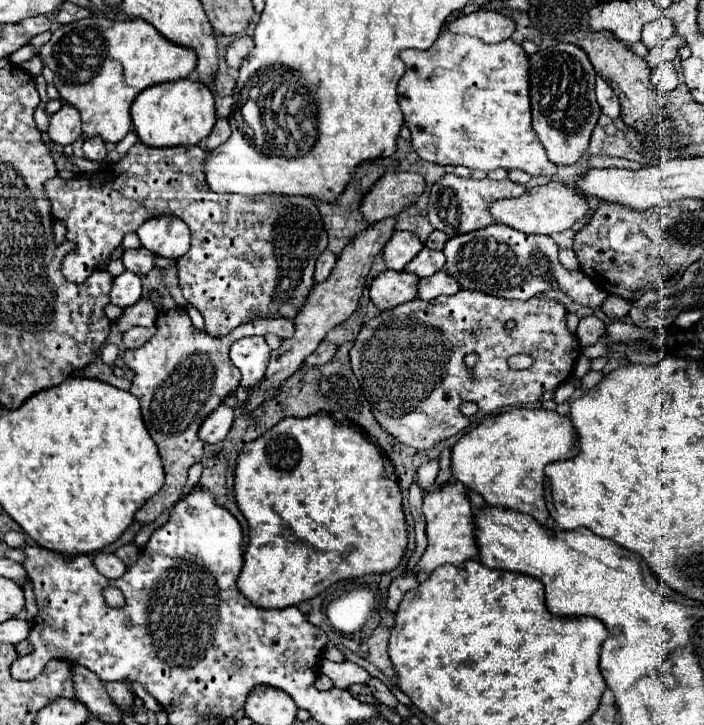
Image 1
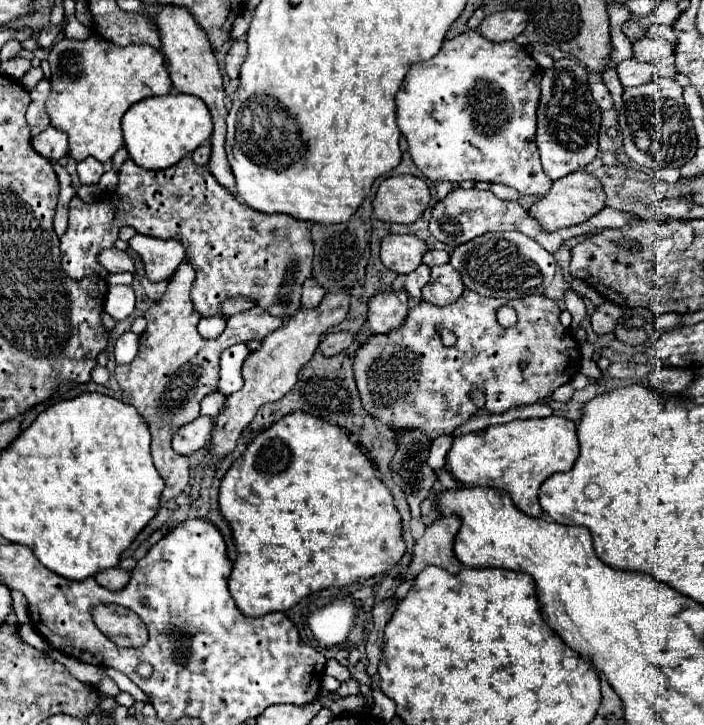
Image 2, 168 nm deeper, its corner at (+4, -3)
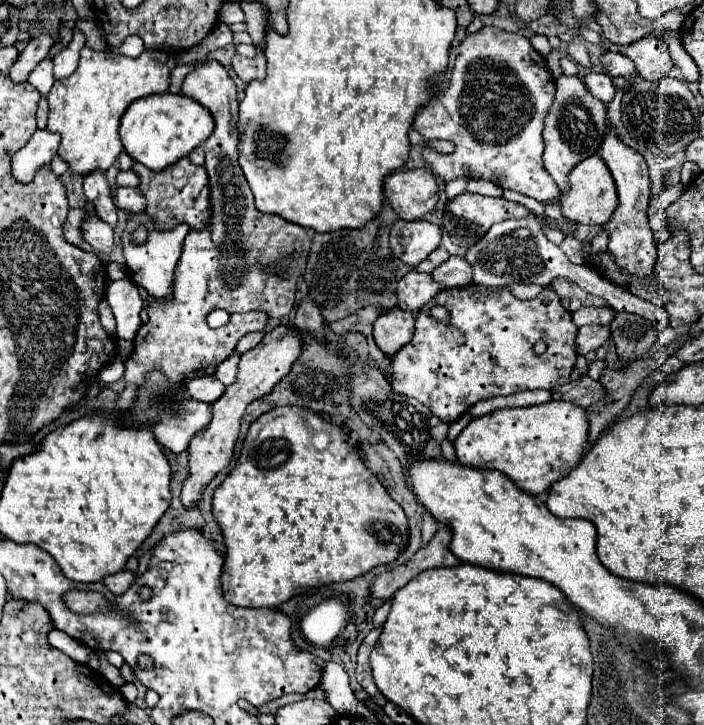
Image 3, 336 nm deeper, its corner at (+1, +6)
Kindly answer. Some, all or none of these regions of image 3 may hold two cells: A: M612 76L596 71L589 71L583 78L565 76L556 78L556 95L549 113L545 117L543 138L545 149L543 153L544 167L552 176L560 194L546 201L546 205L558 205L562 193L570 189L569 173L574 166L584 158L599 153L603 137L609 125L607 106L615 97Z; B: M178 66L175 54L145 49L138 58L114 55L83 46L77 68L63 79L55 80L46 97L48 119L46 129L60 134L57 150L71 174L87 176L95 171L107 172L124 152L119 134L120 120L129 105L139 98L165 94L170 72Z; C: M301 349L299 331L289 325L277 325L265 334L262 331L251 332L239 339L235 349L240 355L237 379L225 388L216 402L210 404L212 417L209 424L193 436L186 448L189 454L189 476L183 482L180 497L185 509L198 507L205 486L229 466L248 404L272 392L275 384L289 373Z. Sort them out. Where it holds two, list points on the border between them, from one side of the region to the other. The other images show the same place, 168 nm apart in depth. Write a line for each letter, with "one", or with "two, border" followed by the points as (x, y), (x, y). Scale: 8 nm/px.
A: two, border (582, 78), (586, 88), (605, 105)
B: one
C: two, border (264, 334), (253, 347), (240, 355)

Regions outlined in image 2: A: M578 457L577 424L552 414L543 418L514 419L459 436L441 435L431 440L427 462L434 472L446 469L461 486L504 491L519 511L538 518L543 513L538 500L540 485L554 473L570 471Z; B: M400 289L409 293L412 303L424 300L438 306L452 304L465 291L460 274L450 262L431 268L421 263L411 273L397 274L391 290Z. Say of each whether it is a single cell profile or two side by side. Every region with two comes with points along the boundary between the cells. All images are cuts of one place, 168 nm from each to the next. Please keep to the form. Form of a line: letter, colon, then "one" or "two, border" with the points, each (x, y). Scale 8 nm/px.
A: two, border (454, 436), (447, 450), (443, 468)
B: two, border (431, 268), (428, 279), (420, 291), (421, 299)

